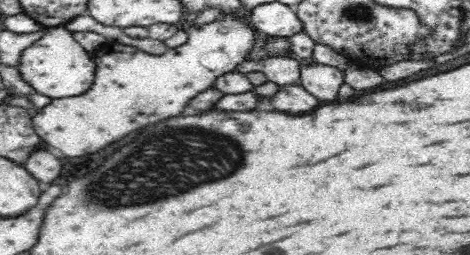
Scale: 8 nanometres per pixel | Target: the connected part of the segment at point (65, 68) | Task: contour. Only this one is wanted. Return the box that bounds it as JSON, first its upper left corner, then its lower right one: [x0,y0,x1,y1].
[17,25,96,99]

